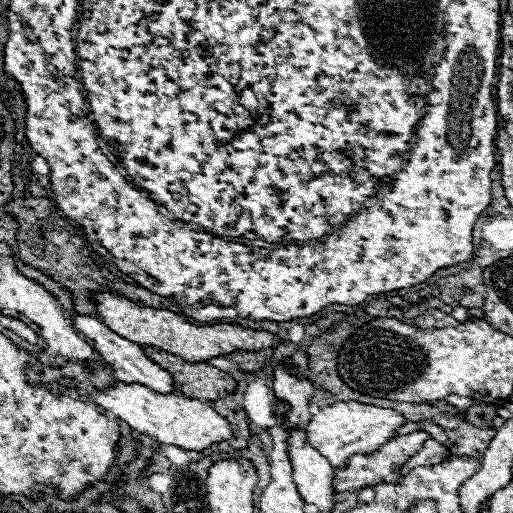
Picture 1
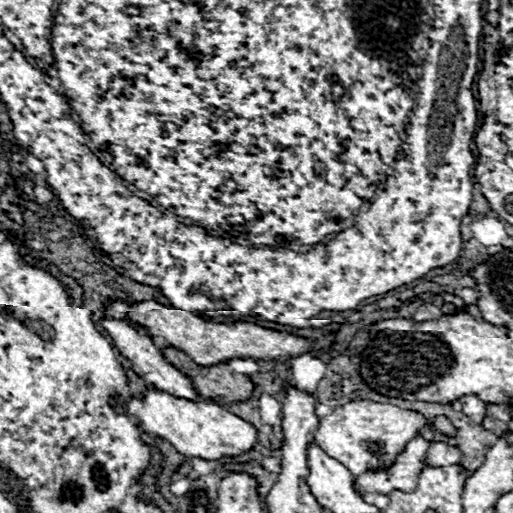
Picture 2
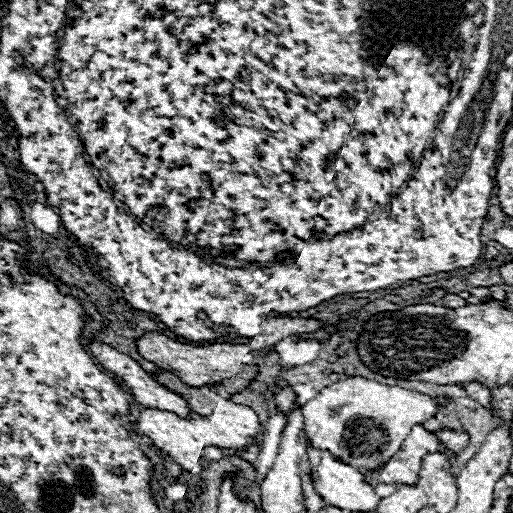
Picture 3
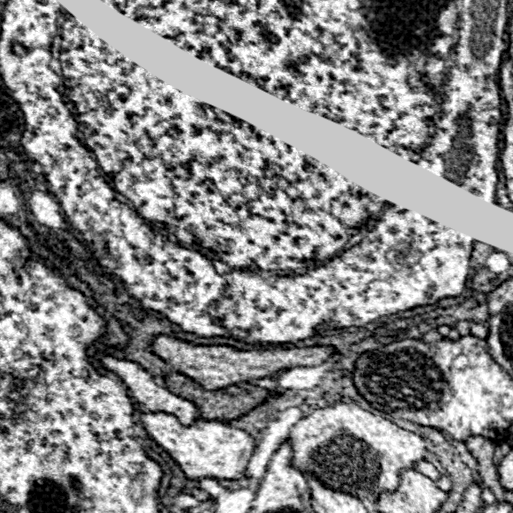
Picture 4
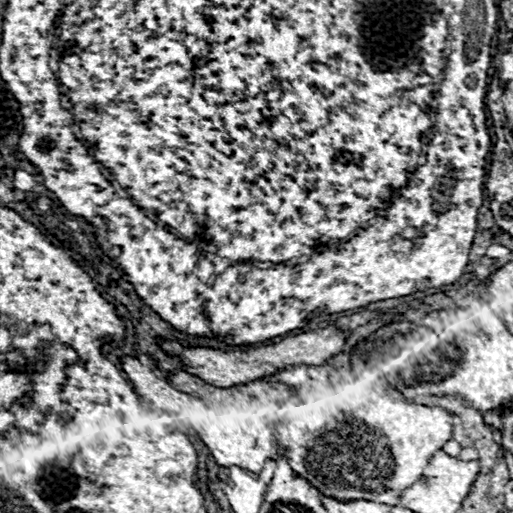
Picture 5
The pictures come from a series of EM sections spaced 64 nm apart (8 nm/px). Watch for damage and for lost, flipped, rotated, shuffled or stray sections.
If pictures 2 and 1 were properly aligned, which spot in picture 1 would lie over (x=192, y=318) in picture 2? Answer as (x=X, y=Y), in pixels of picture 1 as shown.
(x=185, y=324)

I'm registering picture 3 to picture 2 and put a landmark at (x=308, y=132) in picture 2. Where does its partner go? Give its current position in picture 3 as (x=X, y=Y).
(x=322, y=149)

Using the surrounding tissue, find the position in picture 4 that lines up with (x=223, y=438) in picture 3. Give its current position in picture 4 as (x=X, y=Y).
(x=208, y=463)

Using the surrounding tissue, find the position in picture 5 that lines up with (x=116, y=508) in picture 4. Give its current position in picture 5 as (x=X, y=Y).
(x=138, y=489)

